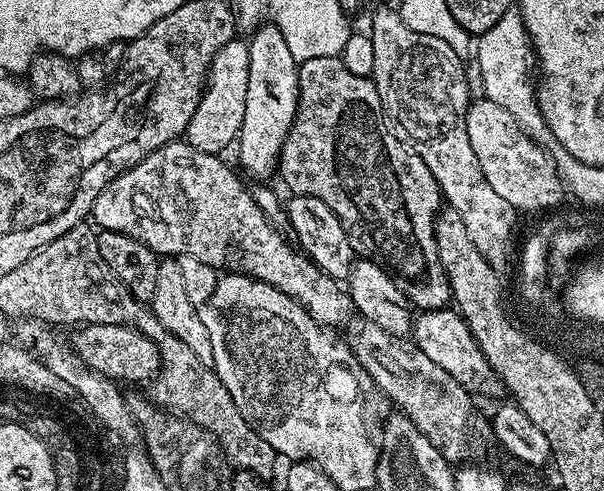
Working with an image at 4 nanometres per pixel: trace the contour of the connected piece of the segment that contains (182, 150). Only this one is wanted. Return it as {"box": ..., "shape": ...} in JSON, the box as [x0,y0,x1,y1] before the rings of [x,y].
{"box":[93,139,343,323],"shape":[[[178,139],[176,141],[169,142],[168,145],[161,146],[159,150],[153,151],[143,160],[141,160],[134,168],[129,168],[115,178],[113,181],[113,188],[119,193],[135,192],[132,197],[119,197],[115,198],[110,191],[104,192],[102,195],[95,197],[93,201],[93,207],[95,207],[95,221],[94,224],[98,226],[100,230],[112,229],[115,233],[124,233],[122,236],[127,239],[138,239],[143,242],[144,245],[149,246],[150,249],[154,249],[156,253],[160,255],[186,255],[188,257],[196,257],[202,261],[214,262],[216,266],[222,267],[224,270],[230,271],[232,274],[239,275],[243,274],[248,277],[254,277],[257,281],[264,281],[269,283],[273,287],[277,287],[277,291],[281,291],[285,295],[289,295],[295,301],[298,301],[316,321],[320,323],[327,323],[327,320],[331,317],[331,312],[334,309],[339,309],[343,305],[343,301],[339,298],[339,285],[338,280],[334,276],[326,273],[323,269],[319,268],[311,261],[310,257],[306,253],[300,251],[294,244],[289,245],[285,238],[270,225],[268,214],[264,213],[261,207],[256,201],[256,194],[250,189],[247,190],[247,185],[230,169],[229,166],[223,162],[222,156],[214,153],[202,153],[197,151],[193,146],[188,145],[186,140]]]}

